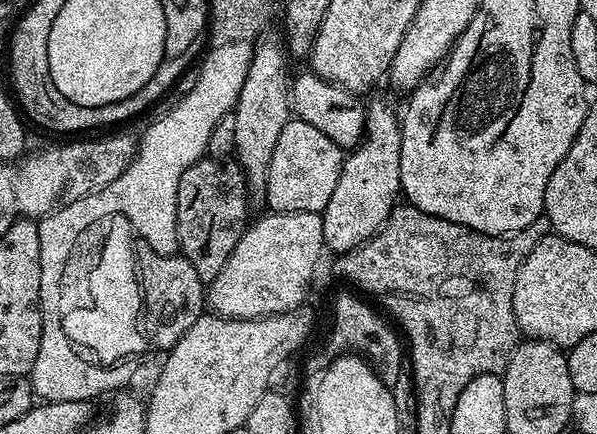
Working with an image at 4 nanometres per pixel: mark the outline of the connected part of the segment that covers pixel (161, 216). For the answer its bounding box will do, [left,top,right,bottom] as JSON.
[31,41,251,403]

